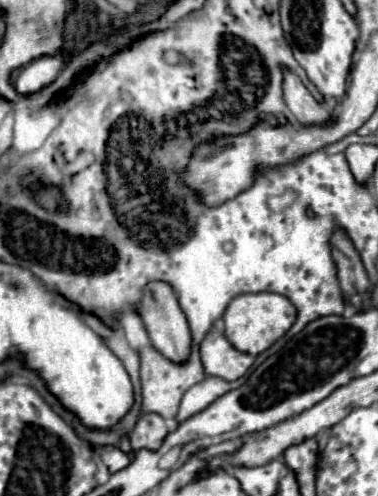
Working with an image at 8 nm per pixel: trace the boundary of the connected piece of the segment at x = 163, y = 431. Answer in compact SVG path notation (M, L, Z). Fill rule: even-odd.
M145 413L133 433L131 433L131 447L133 451L141 451L141 449L149 449L149 451L157 451L163 443L163 439L169 435L165 419L155 415L155 413Z

